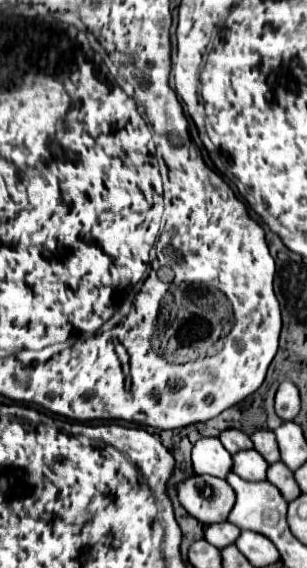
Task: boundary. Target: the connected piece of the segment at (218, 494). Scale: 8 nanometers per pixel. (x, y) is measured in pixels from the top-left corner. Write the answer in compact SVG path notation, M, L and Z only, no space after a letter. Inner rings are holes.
M193 475L175 485L179 503L189 515L205 525L227 519L235 503L235 493L225 479L211 475Z

